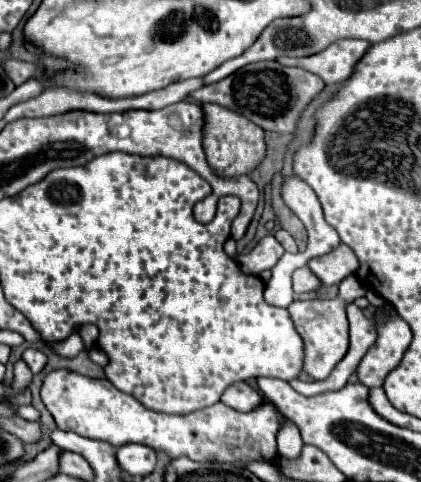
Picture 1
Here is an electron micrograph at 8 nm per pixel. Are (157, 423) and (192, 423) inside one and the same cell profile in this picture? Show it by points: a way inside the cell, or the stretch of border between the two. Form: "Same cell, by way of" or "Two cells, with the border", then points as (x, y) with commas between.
Same cell, by way of (174, 426)

